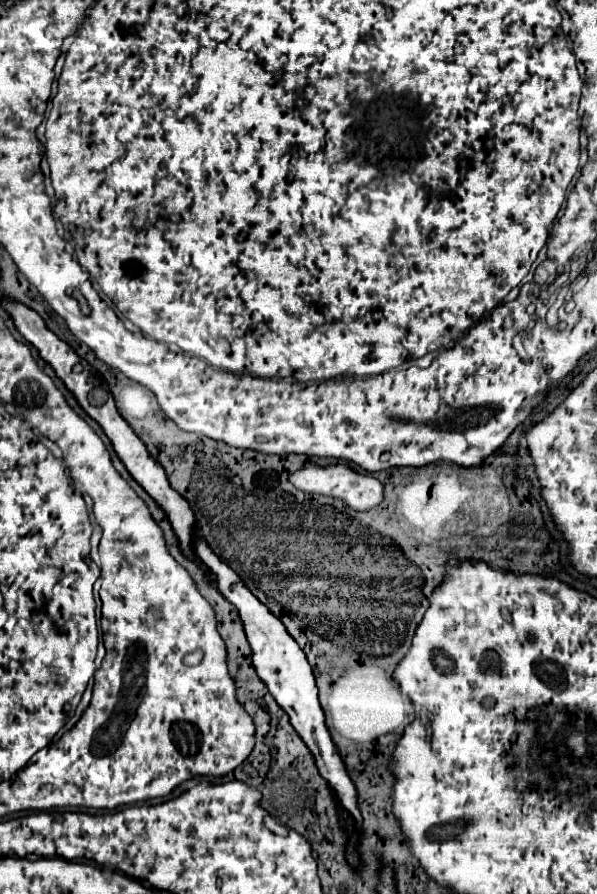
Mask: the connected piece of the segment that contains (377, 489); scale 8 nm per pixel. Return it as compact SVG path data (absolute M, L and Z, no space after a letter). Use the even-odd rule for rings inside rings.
M308 466L290 476L290 482L306 492L318 492L344 500L354 510L368 510L382 502L382 484L364 474L352 472L348 466Z

